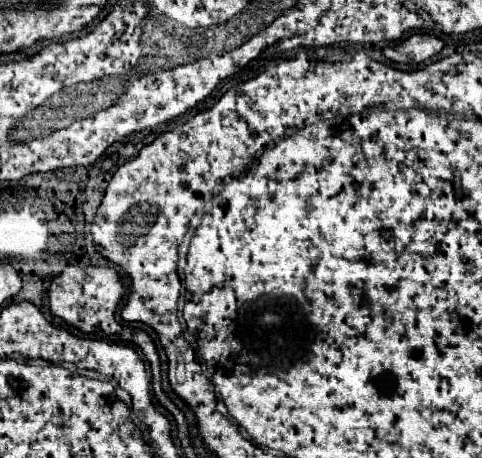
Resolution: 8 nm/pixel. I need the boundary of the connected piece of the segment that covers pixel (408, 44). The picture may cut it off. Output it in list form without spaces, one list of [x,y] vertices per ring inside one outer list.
[[[417,33],[399,45],[385,47],[383,55],[401,65],[419,65],[443,49],[443,41],[429,33]]]

